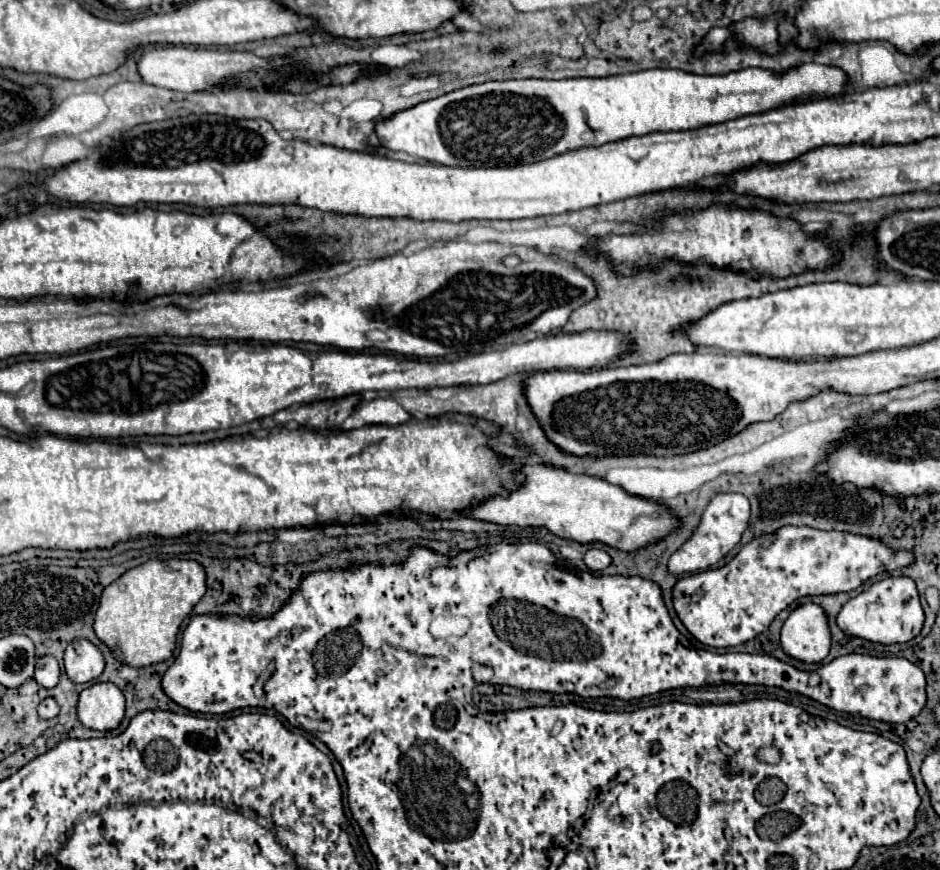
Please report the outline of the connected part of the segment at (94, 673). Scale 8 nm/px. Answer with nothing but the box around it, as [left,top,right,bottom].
[64,640,104,684]

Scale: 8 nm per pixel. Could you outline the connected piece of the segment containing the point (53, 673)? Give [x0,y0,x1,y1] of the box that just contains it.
[34,656,60,688]

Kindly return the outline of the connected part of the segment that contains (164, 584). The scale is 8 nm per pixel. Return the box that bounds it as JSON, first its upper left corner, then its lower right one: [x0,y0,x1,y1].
[94,558,204,668]

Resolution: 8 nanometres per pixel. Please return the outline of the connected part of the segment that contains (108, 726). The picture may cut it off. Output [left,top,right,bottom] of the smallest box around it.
[78,682,124,730]

